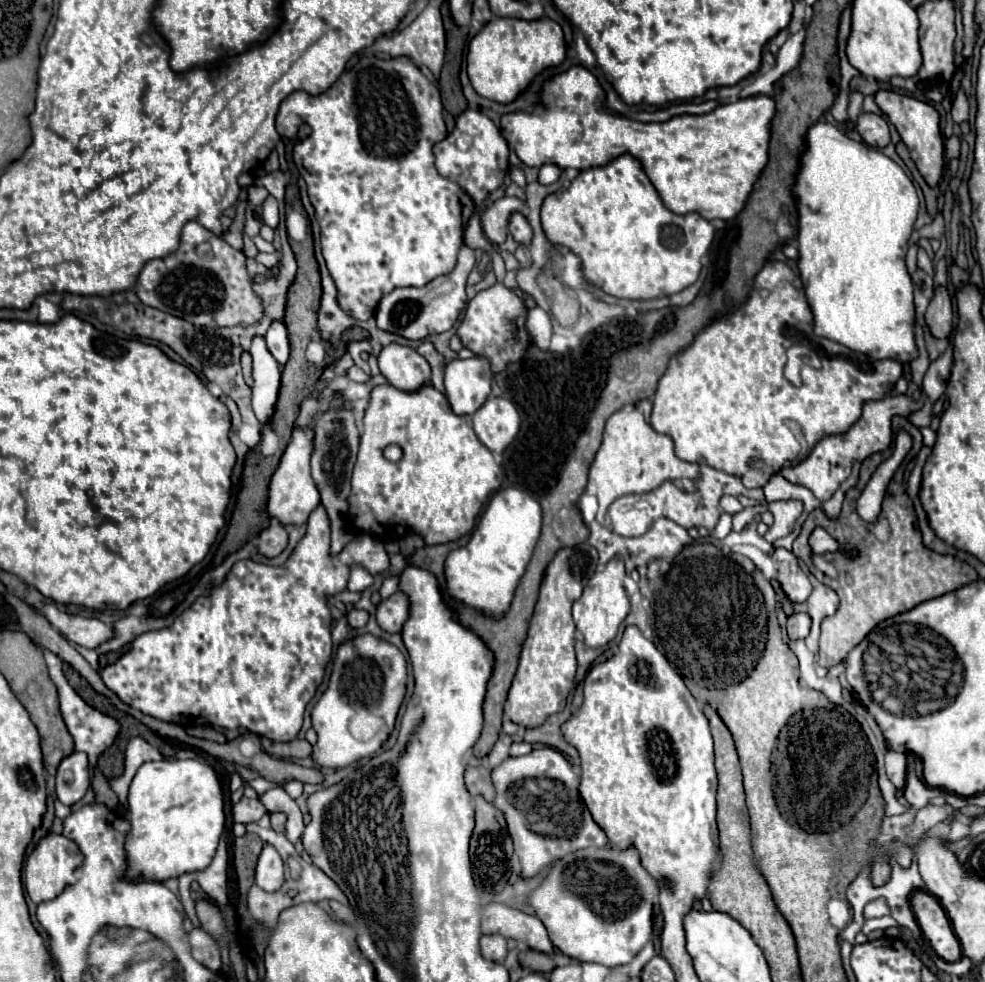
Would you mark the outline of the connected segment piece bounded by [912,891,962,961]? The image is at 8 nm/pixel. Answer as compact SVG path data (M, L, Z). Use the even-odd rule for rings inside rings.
M916 891L912 895L912 909L924 937L928 943L932 943L932 949L936 949L944 961L958 961L962 957L960 943L936 897L924 891Z

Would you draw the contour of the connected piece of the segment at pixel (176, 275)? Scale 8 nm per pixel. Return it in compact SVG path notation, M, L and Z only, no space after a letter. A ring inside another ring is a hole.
M196 221L184 225L178 253L144 265L134 291L144 305L186 319L198 327L246 327L256 325L264 315L264 301L254 293L252 283L248 283L244 253L232 249L222 237L210 233ZM204 241L216 247L212 259L202 259L196 253L196 247Z

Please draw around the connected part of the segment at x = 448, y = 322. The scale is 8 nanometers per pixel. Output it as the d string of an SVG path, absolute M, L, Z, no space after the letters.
M462 247L460 249L460 261L456 265L456 269L450 275L438 277L434 281L430 281L428 285L416 289L416 287L404 287L404 289L394 289L392 293L384 295L376 307L376 323L380 329L402 335L406 339L426 339L428 335L438 335L442 331L452 329L452 325L456 323L460 311L466 307L466 277L470 273L470 269L474 267L474 251L470 247Z

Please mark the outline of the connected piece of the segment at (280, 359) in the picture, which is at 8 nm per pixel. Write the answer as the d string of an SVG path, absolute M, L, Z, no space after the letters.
M272 323L270 331L266 333L266 347L272 353L272 357L276 359L276 363L286 363L288 361L288 353L290 353L290 343L288 343L288 331L284 323Z

